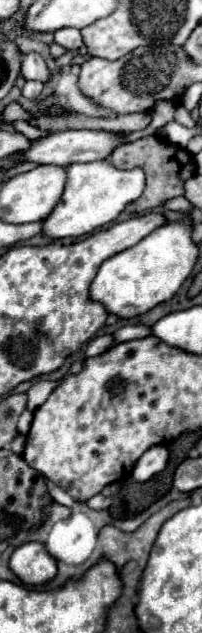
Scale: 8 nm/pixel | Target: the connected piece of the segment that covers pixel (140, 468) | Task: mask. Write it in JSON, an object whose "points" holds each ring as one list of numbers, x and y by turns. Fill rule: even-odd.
{"points":[[152,446,142,454,132,470,132,478,136,482,148,482,154,474,162,472,168,462,168,448,166,446]]}

